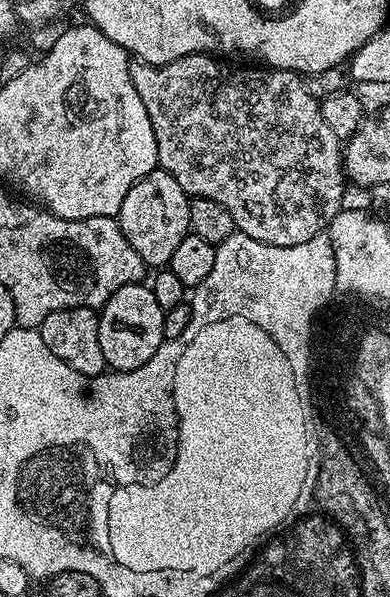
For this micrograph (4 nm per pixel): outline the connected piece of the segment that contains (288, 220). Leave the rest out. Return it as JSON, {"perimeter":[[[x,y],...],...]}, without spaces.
{"perimeter":[[[206,52],[183,56],[179,60],[171,60],[171,64],[162,66],[152,66],[139,61],[134,61],[130,65],[129,71],[131,80],[135,84],[135,92],[139,92],[139,100],[143,100],[143,108],[147,108],[147,116],[151,120],[151,128],[155,132],[157,165],[171,176],[175,176],[175,180],[179,180],[179,188],[183,188],[186,194],[195,198],[215,200],[215,204],[223,204],[223,208],[227,208],[227,212],[231,212],[234,227],[240,233],[251,236],[251,240],[259,240],[263,244],[275,244],[276,246],[312,243],[315,236],[328,231],[333,217],[343,209],[345,186],[347,187],[343,165],[343,139],[335,136],[335,132],[331,132],[331,128],[327,125],[327,120],[323,120],[320,101],[311,96],[302,75],[294,74],[292,70],[274,70],[272,68],[240,70],[239,67],[228,66],[225,62],[228,61]]]}

